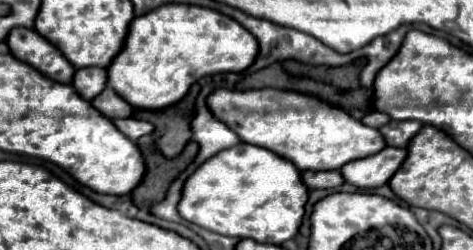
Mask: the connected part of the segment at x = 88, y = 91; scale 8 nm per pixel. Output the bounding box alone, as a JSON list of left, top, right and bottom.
[72,66,106,102]

